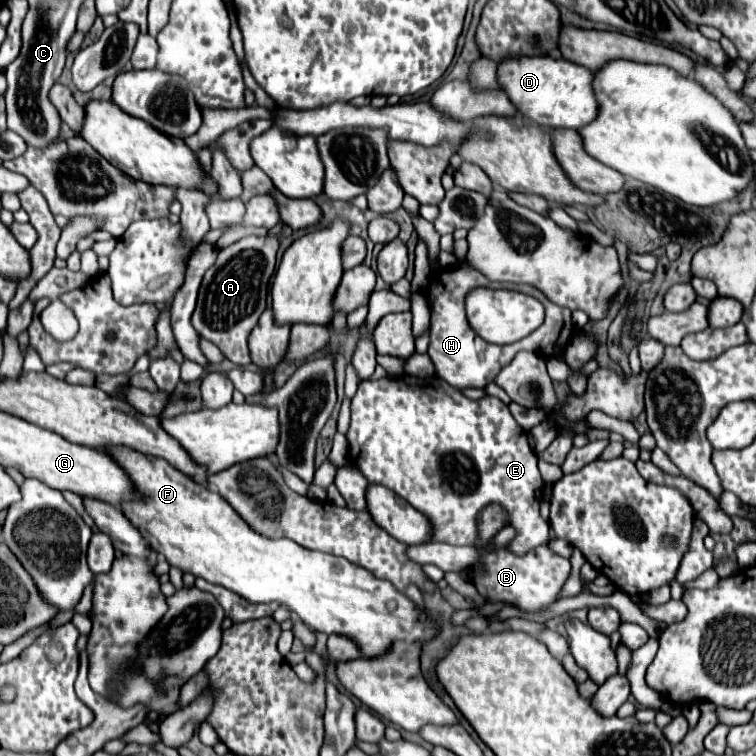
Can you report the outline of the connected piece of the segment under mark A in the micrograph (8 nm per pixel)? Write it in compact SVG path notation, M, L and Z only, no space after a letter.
M270 233L264 237L250 235L240 239L218 253L216 263L206 271L200 285L198 303L192 313L192 327L198 335L212 341L226 359L240 367L250 365L248 335L266 309L266 291L276 267L276 251L278 237Z

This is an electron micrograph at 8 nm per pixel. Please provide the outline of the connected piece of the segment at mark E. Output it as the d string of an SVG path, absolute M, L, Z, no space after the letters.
M402 375L390 381L388 377L378 381L362 381L350 409L352 423L346 435L350 457L372 485L392 489L428 517L432 523L432 541L448 545L474 545L478 511L490 503L500 503L510 515L510 525L518 531L516 539L508 545L510 551L524 555L530 549L548 543L550 527L540 517L540 505L536 499L544 485L538 471L538 457L528 445L528 433L514 421L508 407L500 399L484 397L472 401L440 377L426 377L420 381L420 377Z

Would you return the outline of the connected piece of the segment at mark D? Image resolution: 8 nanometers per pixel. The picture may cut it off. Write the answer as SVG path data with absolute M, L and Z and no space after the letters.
M512 57L498 63L498 85L514 107L532 123L542 127L580 129L596 119L598 103L592 91L592 71L552 57Z

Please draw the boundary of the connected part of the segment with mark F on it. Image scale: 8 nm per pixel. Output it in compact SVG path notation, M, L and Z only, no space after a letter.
M108 447L106 451L124 471L128 471L128 479L136 487L136 491L142 495L142 499L126 501L122 503L122 513L126 519L132 521L132 525L140 531L144 541L162 553L170 565L180 567L186 573L192 573L196 577L204 577L210 583L228 587L230 591L238 593L240 597L252 601L252 603L270 603L280 601L284 607L288 607L292 613L296 613L298 619L302 619L308 627L314 631L324 631L328 635L342 633L352 639L356 639L360 653L364 657L376 657L388 651L390 643L394 639L404 641L428 641L436 633L436 625L432 621L418 621L420 609L404 595L398 593L392 583L384 579L372 577L366 569L348 563L344 557L334 557L320 551L304 549L290 539L264 539L262 535L256 535L242 519L236 515L236 511L230 507L228 501L224 501L216 491L210 491L208 487L196 483L192 477L184 475L176 467L172 467L168 461L152 455L144 455L138 451L132 451L130 447Z

